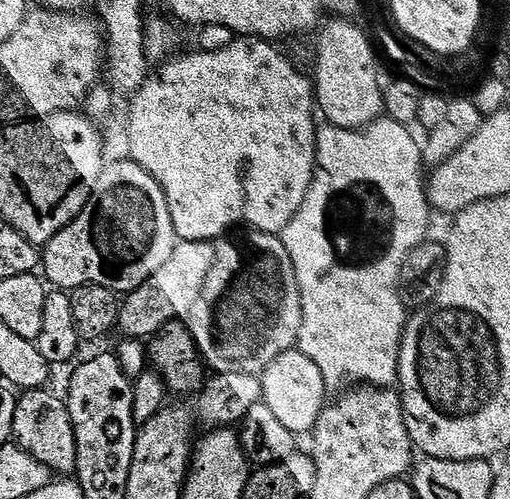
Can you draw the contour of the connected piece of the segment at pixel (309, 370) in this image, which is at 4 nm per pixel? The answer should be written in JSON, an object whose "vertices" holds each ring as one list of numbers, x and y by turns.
{"vertices":[[297,349,281,353,273,365,269,365,261,373,263,380,263,402,281,422,286,425,296,437,314,432,317,421,321,417,324,407,329,402,329,392,325,385,325,377,321,377,321,369,305,357]]}

